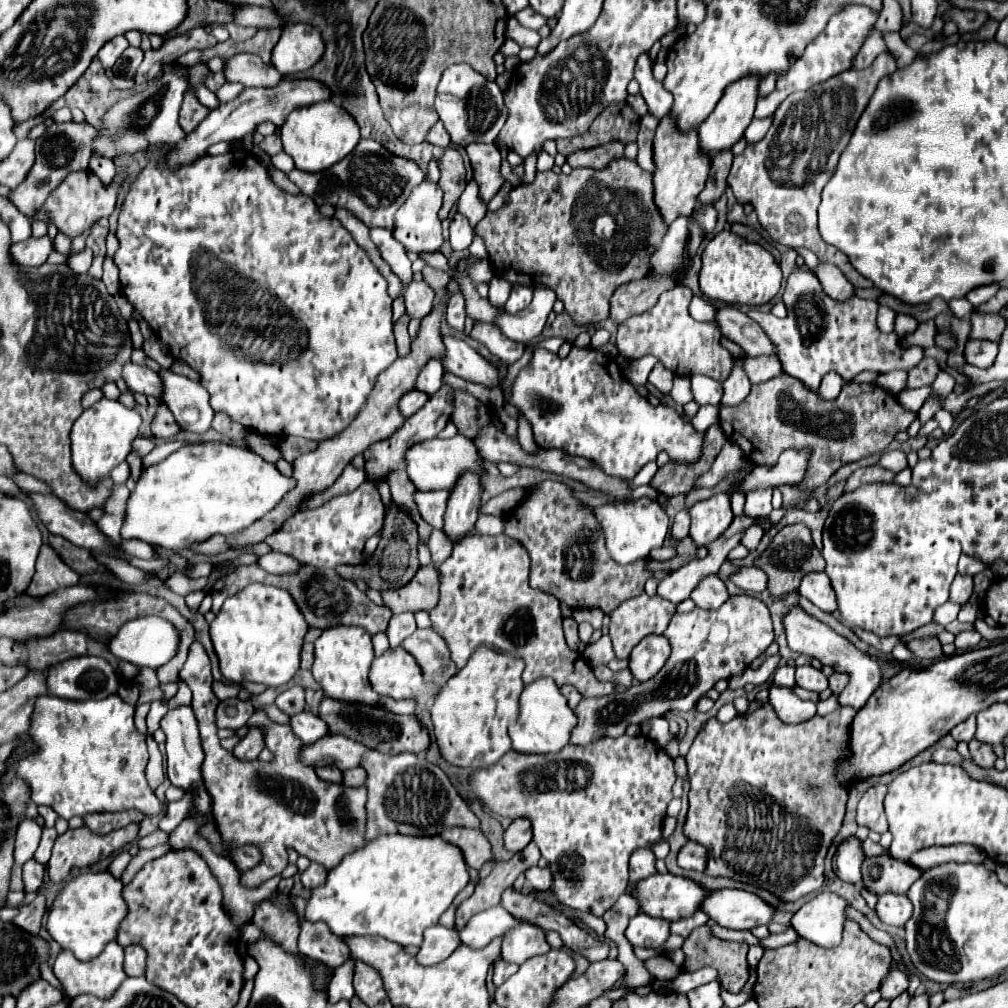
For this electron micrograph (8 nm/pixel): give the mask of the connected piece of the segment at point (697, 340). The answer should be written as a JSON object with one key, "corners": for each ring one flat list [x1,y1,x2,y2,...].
{"corners":[[676,286,666,290,658,302,626,322,618,326,616,334,616,348,620,354,630,358,640,358,646,354,656,356,670,372,676,376,694,376,694,374,706,374,716,378,718,382,724,382,728,374,732,372,734,358,732,354,720,344,722,334,718,334,718,322,696,322,690,312,692,290,686,286]]}

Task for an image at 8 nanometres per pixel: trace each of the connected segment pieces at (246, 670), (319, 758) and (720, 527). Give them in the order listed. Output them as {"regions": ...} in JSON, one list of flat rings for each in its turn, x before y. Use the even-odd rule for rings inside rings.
{"regions":[[[250,584,240,594,228,598,220,610,220,614,210,624,210,636,214,650,220,658,220,672,230,682,260,682,268,688,278,688,288,684,294,674,300,670,300,650,304,644,304,636,308,632,306,620,298,610,296,602,286,594,286,590,278,590,276,586,266,584]],[[328,734,326,738,320,738,318,742,302,750,302,762,312,764,312,766,334,764,340,770,348,770,348,768,360,766,366,752,370,750,360,746,360,742,354,742,338,734]],[[714,494,708,500,700,500,690,508,690,538,696,546,708,546,714,538,720,538,732,522,732,508,728,494]]]}

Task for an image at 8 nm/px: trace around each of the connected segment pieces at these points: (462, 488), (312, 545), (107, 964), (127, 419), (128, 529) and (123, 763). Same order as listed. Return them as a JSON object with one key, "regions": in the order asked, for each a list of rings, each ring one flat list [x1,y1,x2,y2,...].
{"regions":[[[466,474,454,486,444,514,444,534,452,544,462,540,474,528,480,512,480,492,482,486,476,474]],[[364,482,350,494,340,494,320,508,304,510,288,518,276,532,266,538,266,544,276,550,298,558,310,566,336,568,336,564,360,564,364,542,380,532,384,520,384,504,378,488]],[[110,942,100,956,96,956,88,962,74,958,74,954,70,954,70,950,62,950,54,962,54,974,58,976,58,980,62,982,66,994,70,998,74,998,78,994,94,994,98,998,110,998,110,994,114,994,114,990,118,990,118,986,128,978,128,974,124,972,124,966,122,966,122,958,124,958,124,946,120,946,118,942]],[[102,398,100,402,84,410,72,428,72,464,80,478,88,486,96,486,102,478,110,476,110,472,130,454,130,444,138,436,138,428,140,414,136,410,124,408,118,400]],[[224,442,186,444,160,464,144,468,136,490,128,498,122,536,182,550,192,542,216,534,228,536,252,526,276,508,294,486,294,478,282,476,274,464,250,448]],[[50,694,40,696,30,718,28,738,34,742,36,750,20,758,16,776,30,786,30,796,36,806,50,806,66,820,88,812,122,812,130,808,136,808,146,818,164,812,164,802,154,796,154,790,146,782,144,768,148,762,148,750,146,738,134,728,134,706,124,702,118,694,86,702,74,702]]]}

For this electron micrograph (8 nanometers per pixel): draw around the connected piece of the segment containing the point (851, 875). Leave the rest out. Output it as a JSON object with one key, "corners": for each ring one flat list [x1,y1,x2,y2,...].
{"corners":[[850,836,836,850,836,866,834,866,834,872,842,880,852,882,852,884,858,884,858,882,862,882,860,868,862,868,862,862,864,860,866,860,866,854,864,854,862,842,858,838]]}

